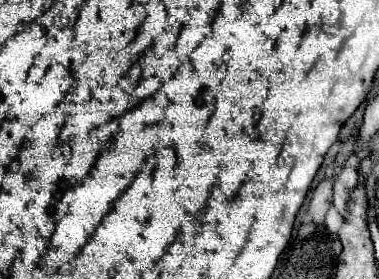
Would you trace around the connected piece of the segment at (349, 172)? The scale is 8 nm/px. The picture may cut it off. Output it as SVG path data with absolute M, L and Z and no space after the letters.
M343 166L337 174L337 180L335 180L335 198L333 198L333 204L337 206L339 214L345 216L347 212L347 202L349 202L349 196L351 196L351 190L357 186L357 170L351 168L351 166Z

